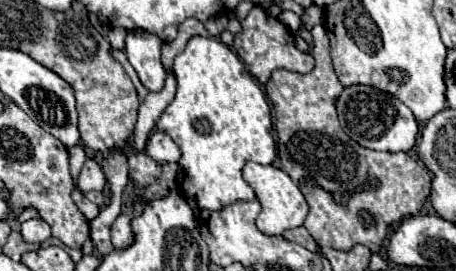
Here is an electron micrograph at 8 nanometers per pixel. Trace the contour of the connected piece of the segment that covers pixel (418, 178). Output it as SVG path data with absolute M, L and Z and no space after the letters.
M322 25L312 31L314 69L310 73L294 73L276 69L264 85L276 111L278 143L286 149L290 163L282 169L308 201L308 217L304 227L318 247L340 251L352 249L356 243L378 251L388 235L388 227L400 223L408 215L418 215L430 195L430 171L408 153L382 153L360 147L338 123L332 97L342 93L340 81L332 69L330 39Z

